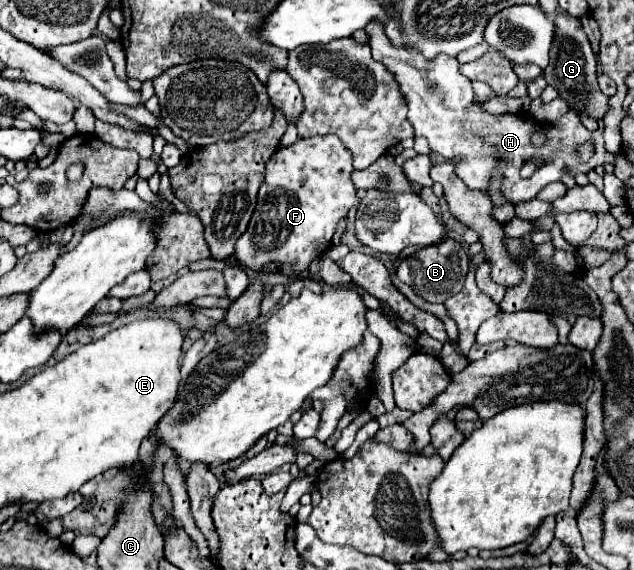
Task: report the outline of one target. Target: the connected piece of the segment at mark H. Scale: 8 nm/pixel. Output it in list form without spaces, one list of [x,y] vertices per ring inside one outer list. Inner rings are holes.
[[[384,22],[368,24],[364,26],[368,34],[368,46],[372,48],[372,58],[380,64],[386,66],[390,74],[394,74],[394,80],[400,86],[400,92],[404,96],[404,102],[408,106],[408,122],[414,128],[414,136],[424,136],[430,144],[430,150],[452,160],[452,158],[462,158],[454,166],[454,174],[464,180],[464,184],[470,190],[480,190],[488,192],[490,190],[490,180],[500,172],[500,194],[510,202],[512,206],[520,202],[528,202],[536,198],[542,186],[550,182],[562,180],[564,174],[576,176],[580,172],[590,172],[600,164],[612,164],[616,162],[616,156],[606,152],[604,148],[604,138],[602,130],[588,130],[580,120],[574,110],[568,110],[562,120],[556,122],[536,122],[530,114],[502,114],[494,116],[488,114],[482,108],[482,102],[476,100],[472,92],[472,82],[458,72],[458,62],[452,56],[438,54],[432,60],[424,58],[418,50],[412,46],[394,46],[386,32],[384,32]],[[544,130],[546,140],[542,148],[536,148],[532,144],[532,134]],[[586,140],[596,142],[596,152],[588,162],[578,162],[574,148]],[[532,156],[554,156],[554,162],[548,162],[538,170],[532,178],[524,180],[520,176],[520,168],[526,162],[526,158]]]

